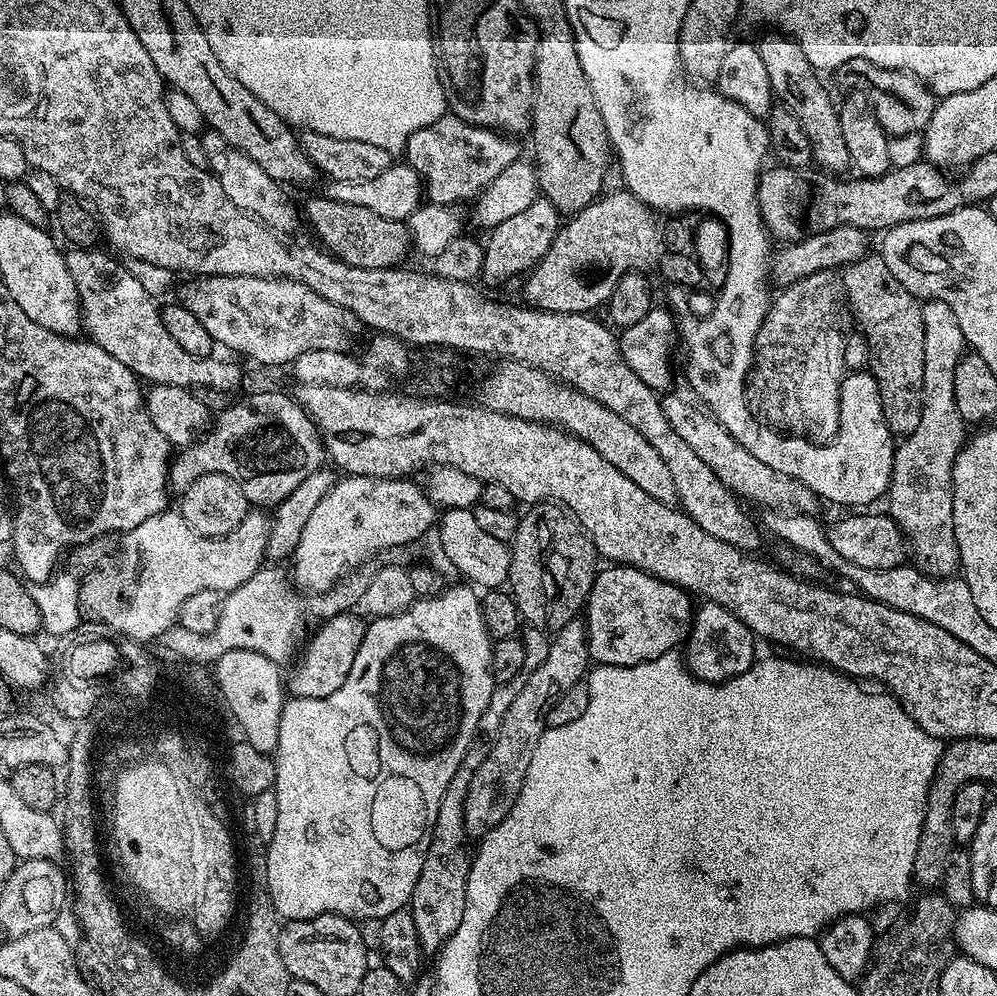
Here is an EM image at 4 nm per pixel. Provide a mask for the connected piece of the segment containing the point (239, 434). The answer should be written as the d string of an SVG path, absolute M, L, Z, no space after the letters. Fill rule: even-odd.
M256 392L222 409L220 417L217 420L215 417L214 423L203 435L177 452L180 453L171 457L168 470L168 483L173 493L184 493L193 482L202 478L202 474L226 474L226 478L238 482L242 494L246 494L252 506L281 504L301 482L317 472L326 460L324 442L320 439L316 423L308 417L308 411L296 399L284 392Z

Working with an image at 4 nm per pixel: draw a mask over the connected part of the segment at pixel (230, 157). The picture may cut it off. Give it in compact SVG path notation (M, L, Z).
M207 131L201 135L203 149L208 158L208 168L215 176L226 198L238 206L246 214L254 219L262 221L267 228L281 234L292 234L299 224L302 224L302 216L290 201L285 197L287 192L279 181L270 178L268 174L252 158L242 154L236 147L229 146L216 132Z

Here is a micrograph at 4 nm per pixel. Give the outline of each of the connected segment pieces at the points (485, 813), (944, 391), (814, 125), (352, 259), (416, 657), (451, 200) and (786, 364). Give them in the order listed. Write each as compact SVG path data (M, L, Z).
M575 619L551 637L546 658L538 670L528 675L526 686L518 690L518 698L510 702L510 710L506 710L506 718L502 718L498 734L488 744L488 753L482 766L478 766L474 778L470 780L464 811L464 829L468 831L469 837L483 838L491 828L502 822L506 814L510 814L522 790L522 782L526 782L526 770L530 767L530 758L534 758L538 738L542 738L544 733L548 712L554 702L558 702L558 698L570 690L570 686L585 679L589 668L588 634L584 631L583 623Z
M929 300L922 308L924 323L924 401L922 422L914 434L903 437L892 454L892 477L886 501L890 513L904 532L907 551L915 567L928 576L948 578L960 567L960 551L954 538L952 517L952 463L966 443L966 425L954 402L954 370L965 355L962 330L950 307Z
M787 34L775 35L764 36L756 44L758 54L762 54L762 63L766 65L766 74L770 74L773 97L792 112L794 118L798 118L798 126L806 130L815 167L820 167L817 169L828 174L849 171L852 168L852 159L850 150L846 150L846 138L842 138L840 113L820 81L821 73L812 65L810 58L802 54L802 46L796 40Z
M320 194L302 204L302 216L312 227L319 243L338 260L359 268L394 268L405 263L412 248L412 237L408 235L408 225L403 220L391 220L366 210L366 206L354 206L350 202L332 200Z
M472 586L463 587L449 587L438 596L417 598L406 610L393 616L373 619L362 638L362 646L358 646L358 655L354 658L354 666L350 666L350 674L346 674L346 682L342 682L342 686L338 686L334 694L326 694L326 698L292 698L282 708L274 753L274 791L278 798L278 822L274 826L274 834L267 841L268 857L262 860L262 866L266 870L269 897L278 916L285 921L309 920L315 916L327 915L347 916L356 922L378 920L401 911L411 901L424 855L430 846L434 822L438 818L438 806L442 806L442 794L446 794L446 785L450 778L454 778L454 770L462 766L466 750L477 739L478 722L482 718L482 710L486 710L490 702L494 687L494 641L484 625L477 589Z
M446 114L438 118L430 126L410 134L406 149L406 162L420 175L423 191L427 199L433 204L450 204L453 206L463 205L463 200L475 201L476 197L484 191L502 170L506 170L512 163L521 159L522 152L515 144L511 135L497 132L494 128L479 128L476 124L466 122L457 116Z
M835 269L816 271L776 295L756 335L755 371L760 372L766 388L772 384L790 384L790 388L798 392L799 436L820 447L833 444L840 434L841 382L846 375L842 365L842 328L846 324L844 310L848 306L844 279Z

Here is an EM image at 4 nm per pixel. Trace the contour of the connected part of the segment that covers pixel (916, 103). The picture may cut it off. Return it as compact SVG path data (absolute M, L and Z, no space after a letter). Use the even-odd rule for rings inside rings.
M851 60L846 65L847 72L849 84L847 87L851 91L860 92L868 99L873 116L884 127L889 137L923 133L924 127L934 114L938 98L921 80L914 78L914 74L874 66L874 62L865 60Z

